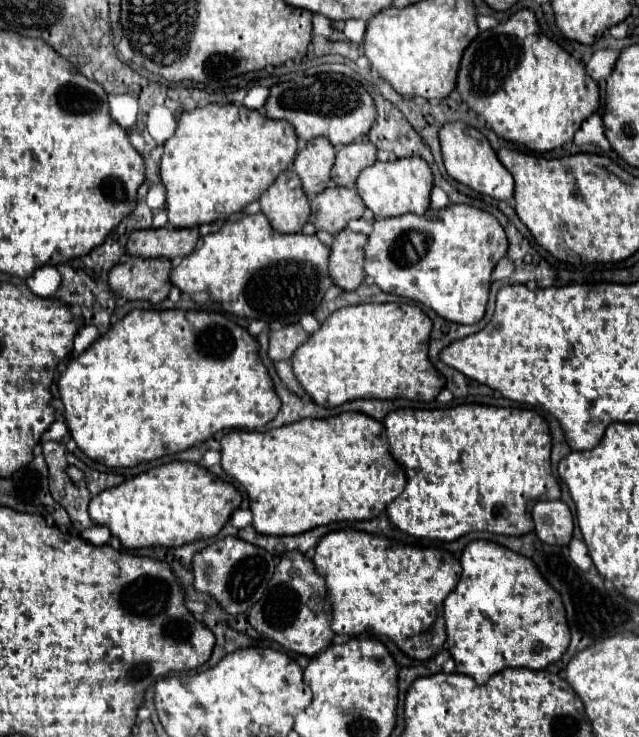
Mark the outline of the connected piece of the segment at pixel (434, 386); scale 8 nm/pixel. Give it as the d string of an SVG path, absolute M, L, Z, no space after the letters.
M381 303L381 305L353 305L353 307L343 307L333 311L323 323L321 327L311 333L311 339L305 341L301 347L297 347L297 351L293 353L293 373L297 377L297 381L301 383L301 387L305 389L307 395L311 395L311 399L317 405L323 407L337 407L345 401L353 401L353 399L409 399L409 401L433 401L437 397L437 393L441 391L441 387L445 385L445 379L431 367L429 359L427 359L427 349L429 349L429 333L431 333L431 319L415 305L407 305L407 303Z

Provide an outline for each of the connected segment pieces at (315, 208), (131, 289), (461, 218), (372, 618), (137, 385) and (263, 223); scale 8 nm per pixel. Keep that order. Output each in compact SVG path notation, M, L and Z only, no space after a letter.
M327 187L323 193L315 195L311 199L311 215L309 215L309 223L315 225L315 229L323 229L331 235L339 233L345 229L347 221L351 219L359 219L365 211L365 203L359 197L359 193L355 189L347 189L347 187Z
M129 257L109 271L109 287L115 295L129 301L161 303L169 289L169 259L137 259Z
M449 205L445 209L429 209L425 215L401 215L389 219L375 219L373 231L365 245L365 275L385 291L411 301L417 301L433 309L439 317L453 323L479 323L487 307L487 295L491 285L491 271L507 253L507 237L499 221L471 205Z
M331 531L315 547L315 571L325 579L333 609L331 629L337 635L389 637L407 657L425 661L445 643L445 623L439 617L443 599L455 589L461 565L437 547L397 547L387 537L363 531Z
M169 309L169 311L131 311L125 315L121 321L117 321L105 335L101 335L87 351L83 351L77 357L71 357L65 371L59 377L59 397L63 401L63 417L69 427L71 439L77 443L77 447L93 461L99 461L107 467L133 467L143 461L151 461L163 455L179 453L189 449L195 443L201 443L215 435L217 431L223 429L247 429L247 431L263 431L263 427L277 415L281 401L275 395L273 383L267 375L267 369L263 367L259 359L259 345L255 337L247 333L247 329L239 327L231 319L227 319L221 313L209 313L209 311L179 311L179 309Z
M263 213L245 215L239 221L231 223L217 233L211 233L203 239L203 245L181 259L181 263L171 271L171 283L187 293L195 303L217 303L223 311L247 317L247 319L263 319L263 321L279 321L279 323L295 323L301 315L311 313L319 307L323 293L333 285L327 275L327 257L329 247L323 245L317 235L303 233L277 233L271 229L267 217Z

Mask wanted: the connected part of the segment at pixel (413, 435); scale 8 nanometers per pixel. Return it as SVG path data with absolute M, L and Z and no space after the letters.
M457 405L457 407L447 407L447 409L395 409L391 411L385 421L383 421L387 435L389 435L389 451L391 457L405 469L407 475L407 485L403 493L389 503L387 507L387 517L391 525L395 525L401 533L411 535L415 539L431 539L431 541L455 541L471 531L489 531L489 533L499 533L499 535L525 535L533 531L533 521L531 521L531 503L541 501L541 499L559 499L559 483L551 473L551 435L549 435L549 425L547 421L531 409L503 409L488 405Z

